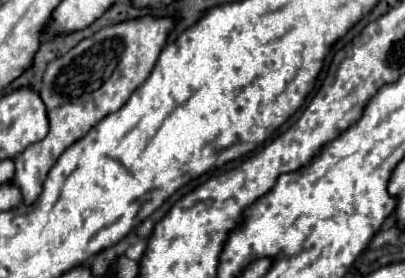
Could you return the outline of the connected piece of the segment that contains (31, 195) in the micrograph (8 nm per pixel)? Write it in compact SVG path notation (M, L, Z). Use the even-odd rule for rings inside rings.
M142 17L110 25L80 41L66 55L48 63L38 93L46 105L50 131L42 141L30 145L24 153L14 157L16 173L12 183L20 189L24 205L32 205L40 197L42 183L46 173L54 167L54 161L58 161L58 157L72 143L82 139L102 117L120 109L130 99L134 89L146 81L172 27L174 19L170 17Z

